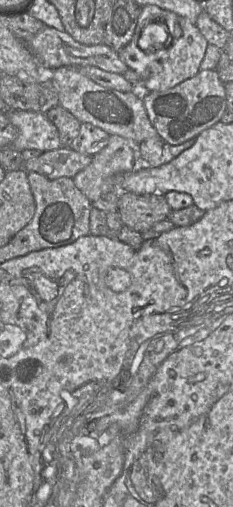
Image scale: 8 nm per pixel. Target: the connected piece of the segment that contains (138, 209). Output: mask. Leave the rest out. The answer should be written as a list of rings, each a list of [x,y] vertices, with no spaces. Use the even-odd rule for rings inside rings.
[[[120,192],[118,212],[125,226],[143,233],[167,219],[171,208],[164,194]]]

